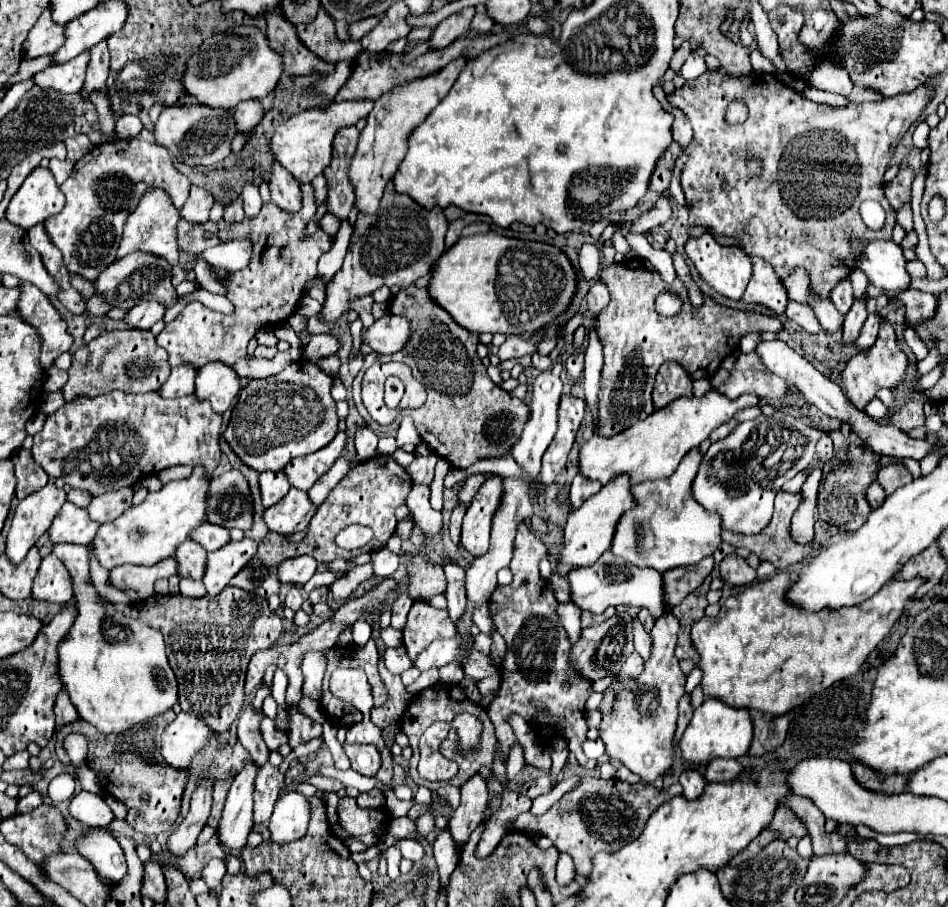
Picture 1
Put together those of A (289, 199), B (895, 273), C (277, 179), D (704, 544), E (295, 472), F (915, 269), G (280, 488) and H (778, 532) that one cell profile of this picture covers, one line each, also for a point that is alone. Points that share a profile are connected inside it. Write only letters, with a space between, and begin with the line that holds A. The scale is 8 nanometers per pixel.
A C
B
D
E
F
G
H

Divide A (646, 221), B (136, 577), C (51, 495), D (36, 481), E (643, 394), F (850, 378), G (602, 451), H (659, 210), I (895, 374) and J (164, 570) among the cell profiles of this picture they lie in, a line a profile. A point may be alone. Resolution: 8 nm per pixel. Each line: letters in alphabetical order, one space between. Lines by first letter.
A H
B J
C
D
E
F I
G

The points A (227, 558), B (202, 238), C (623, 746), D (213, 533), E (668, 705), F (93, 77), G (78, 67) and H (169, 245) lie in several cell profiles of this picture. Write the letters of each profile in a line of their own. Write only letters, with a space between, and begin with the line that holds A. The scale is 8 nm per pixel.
A
B
C E
D
F
G
H

